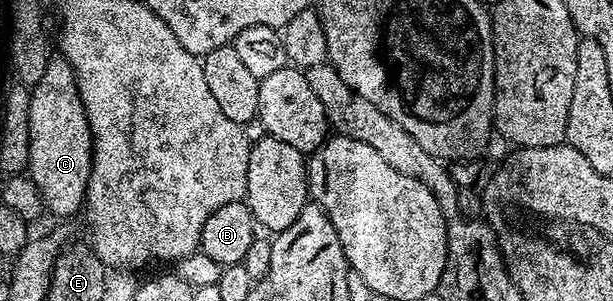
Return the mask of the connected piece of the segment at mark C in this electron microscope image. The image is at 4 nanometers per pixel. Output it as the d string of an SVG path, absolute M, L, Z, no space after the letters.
M60 54L50 55L43 78L29 94L29 166L27 175L35 182L42 205L57 216L73 216L82 211L93 165L93 134L81 101L75 70Z

